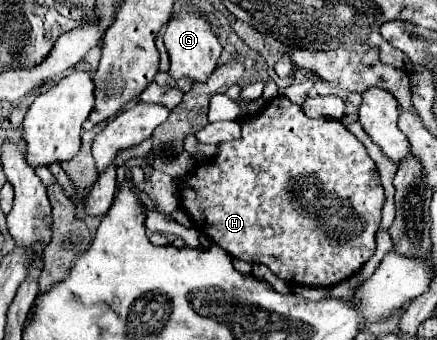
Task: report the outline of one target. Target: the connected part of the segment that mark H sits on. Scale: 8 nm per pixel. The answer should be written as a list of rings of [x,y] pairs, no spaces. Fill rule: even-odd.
[[[277,96],[269,100],[261,112],[251,114],[241,122],[243,136],[239,140],[231,142],[221,142],[219,152],[215,158],[205,160],[197,164],[187,176],[179,180],[179,204],[181,208],[191,216],[195,222],[197,230],[205,236],[209,236],[217,246],[221,246],[229,256],[241,258],[245,262],[261,262],[271,268],[271,272],[291,284],[301,284],[301,286],[331,286],[337,282],[343,282],[351,278],[361,266],[375,254],[375,232],[379,230],[381,224],[381,208],[385,204],[385,192],[381,186],[381,178],[377,172],[375,162],[369,158],[365,146],[339,122],[339,120],[329,120],[329,118],[307,118],[303,108],[299,104],[293,104],[285,96]]]

